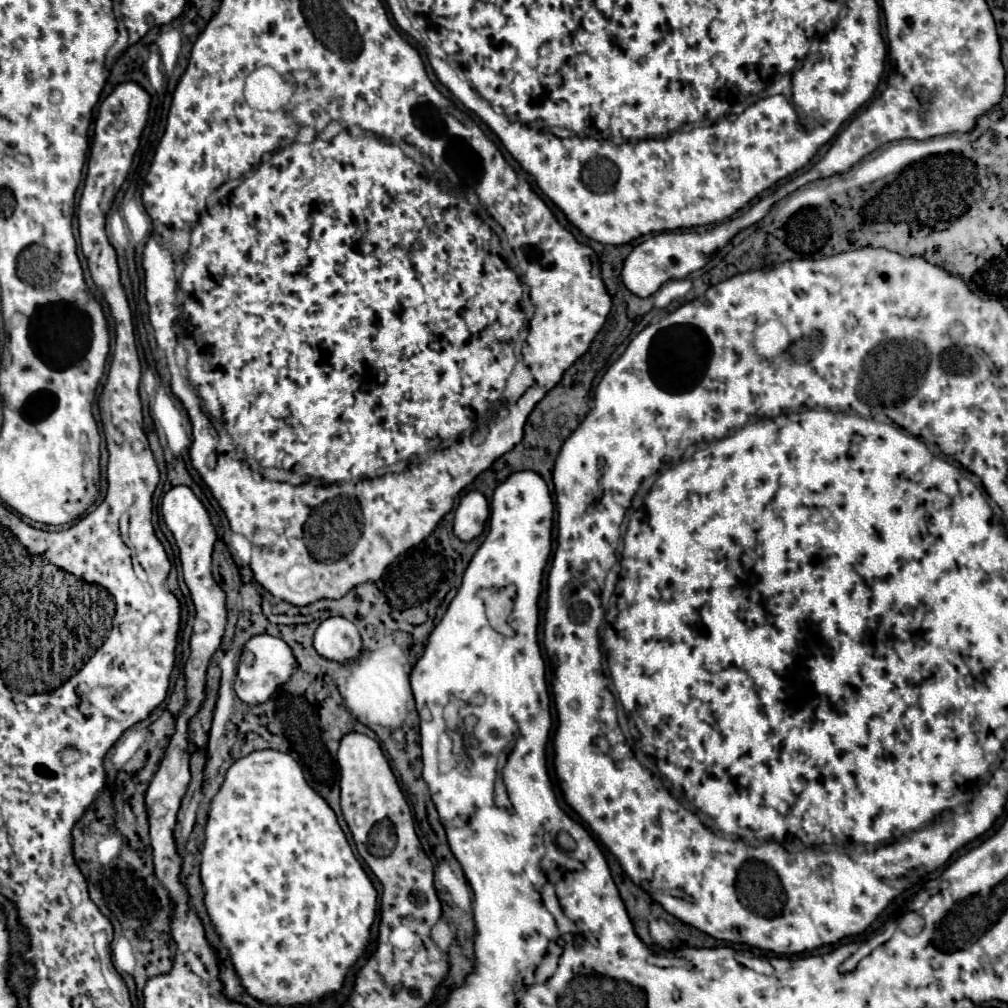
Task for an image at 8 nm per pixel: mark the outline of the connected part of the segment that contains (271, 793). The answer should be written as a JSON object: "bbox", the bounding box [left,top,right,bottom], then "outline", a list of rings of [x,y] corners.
{"bbox":[200,749,378,1007],"outline":[[[262,749],[262,751],[252,751],[250,755],[234,761],[230,769],[224,775],[224,783],[220,791],[212,797],[210,809],[208,809],[208,823],[204,827],[204,843],[200,849],[200,879],[204,887],[204,905],[206,913],[210,917],[210,923],[214,931],[218,933],[222,945],[228,949],[230,963],[244,987],[244,991],[254,997],[256,1001],[264,1005],[278,1005],[278,1007],[308,1007],[316,1005],[322,999],[334,997],[344,983],[346,973],[356,965],[356,961],[362,957],[364,949],[370,943],[370,927],[376,919],[376,899],[378,893],[362,869],[360,861],[352,853],[352,847],[342,831],[342,827],[336,821],[336,815],[332,807],[308,785],[304,779],[302,767],[282,751],[274,749]]]}

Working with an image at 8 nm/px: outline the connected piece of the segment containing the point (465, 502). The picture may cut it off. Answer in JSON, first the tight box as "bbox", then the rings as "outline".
{"bbox":[454,491,490,541],"outline":[[[478,491],[466,493],[456,509],[454,535],[462,541],[472,541],[484,531],[488,515],[490,515],[490,509],[488,509],[486,497]]]}

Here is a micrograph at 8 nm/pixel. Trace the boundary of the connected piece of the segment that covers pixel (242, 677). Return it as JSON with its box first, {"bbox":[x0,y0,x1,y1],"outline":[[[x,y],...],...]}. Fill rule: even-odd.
{"bbox":[234,633,296,705],"outline":[[[266,633],[254,635],[242,647],[238,673],[236,673],[236,681],[234,681],[234,691],[244,703],[256,705],[260,701],[266,701],[272,695],[272,689],[276,689],[276,685],[282,685],[284,681],[288,681],[288,677],[292,675],[292,669],[296,669],[296,659],[292,655],[290,647],[282,639],[266,635]]]}

